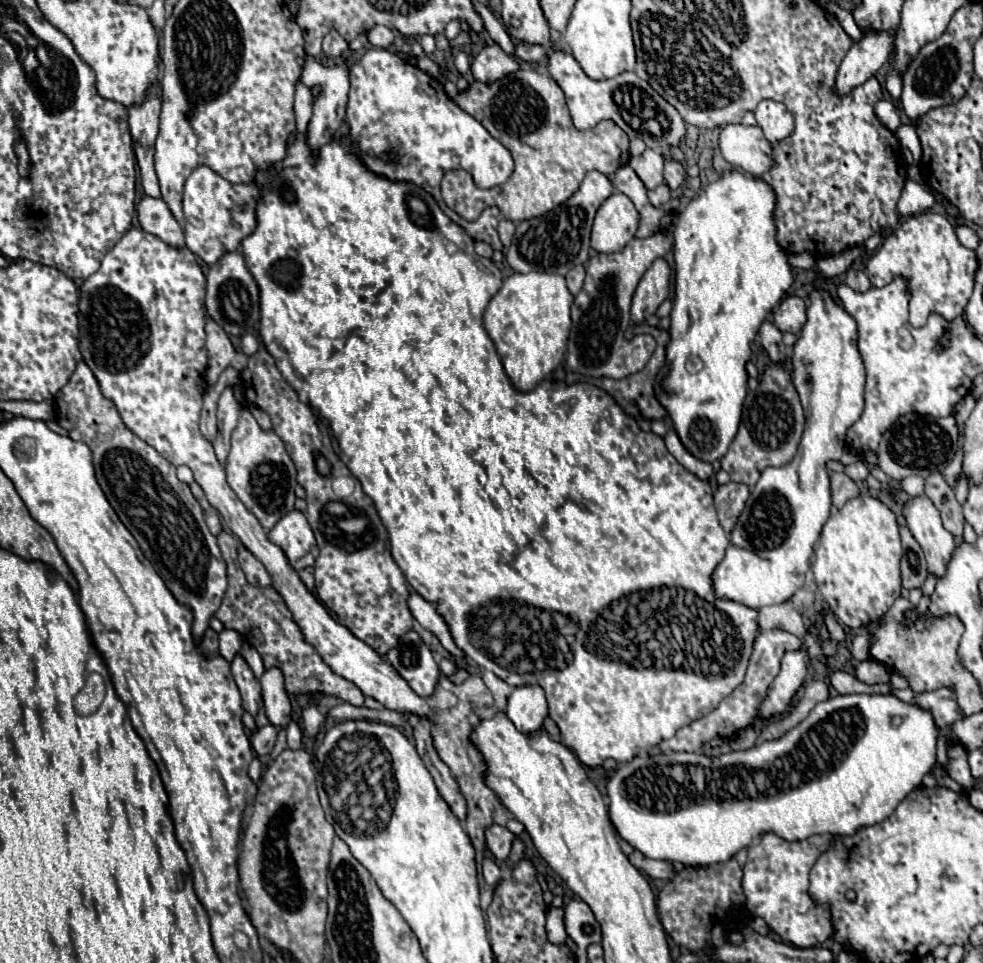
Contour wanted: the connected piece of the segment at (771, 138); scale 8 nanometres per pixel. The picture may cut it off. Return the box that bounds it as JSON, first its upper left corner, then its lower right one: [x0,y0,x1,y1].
[754,100,794,144]

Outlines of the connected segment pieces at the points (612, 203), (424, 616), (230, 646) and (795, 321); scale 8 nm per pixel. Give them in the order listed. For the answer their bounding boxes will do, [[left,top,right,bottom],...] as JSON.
[[590,192,638,254],[408,592,464,658],[220,630,242,662],[774,296,806,334]]

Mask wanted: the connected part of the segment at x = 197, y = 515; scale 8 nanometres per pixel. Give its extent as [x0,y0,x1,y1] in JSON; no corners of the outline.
[56,362,226,638]

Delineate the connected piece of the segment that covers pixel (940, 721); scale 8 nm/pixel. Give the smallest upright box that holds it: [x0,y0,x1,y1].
[914,688,962,726]

